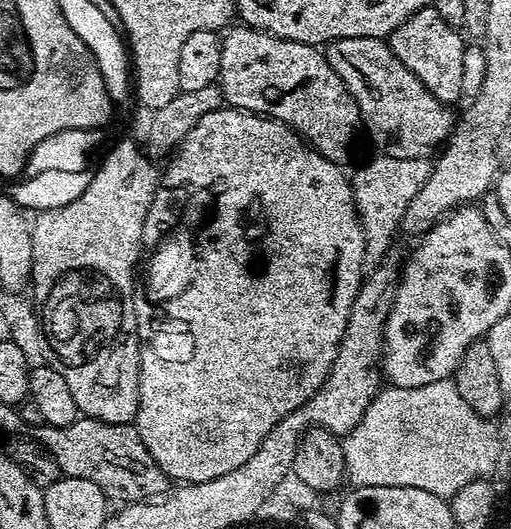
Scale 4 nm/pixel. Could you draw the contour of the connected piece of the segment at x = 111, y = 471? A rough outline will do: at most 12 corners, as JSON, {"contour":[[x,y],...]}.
{"contour":[[82,416],[30,436],[63,475],[134,503],[169,476],[133,423]]}

